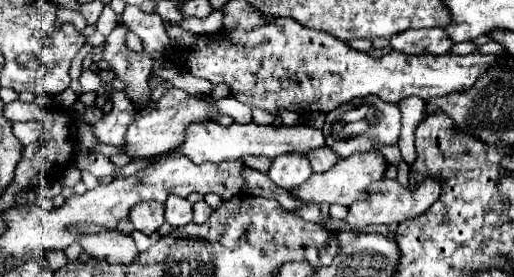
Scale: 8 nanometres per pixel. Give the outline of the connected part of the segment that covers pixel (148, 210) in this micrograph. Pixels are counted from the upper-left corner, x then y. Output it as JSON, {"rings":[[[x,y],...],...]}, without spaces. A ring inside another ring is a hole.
{"rings":[[[149,201],[149,203],[139,203],[131,209],[129,215],[131,223],[135,225],[137,231],[145,233],[145,235],[153,235],[157,233],[157,229],[163,225],[163,205]]]}

